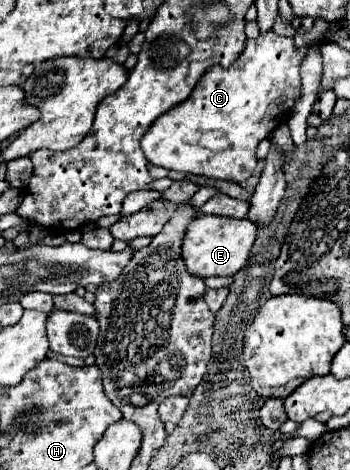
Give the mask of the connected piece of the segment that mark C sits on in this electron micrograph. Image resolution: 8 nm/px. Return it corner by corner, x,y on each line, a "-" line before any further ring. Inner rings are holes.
274,32
260,34
256,40
248,40
244,54
230,66
214,66
210,68
202,78
200,84
196,84
194,92
188,100
174,106
170,112
162,114
152,126
150,132
142,138
142,150
152,166
162,166
166,170
176,170
184,174
198,174
206,178
220,178
230,182
244,182
252,176
256,168
256,148
258,144
268,138
274,128
284,120
284,114
292,110
294,102
300,98
302,84
300,84
300,62
308,48
296,48
292,38
278,36
-
204,132
222,132
228,140
226,150
210,150
200,144

